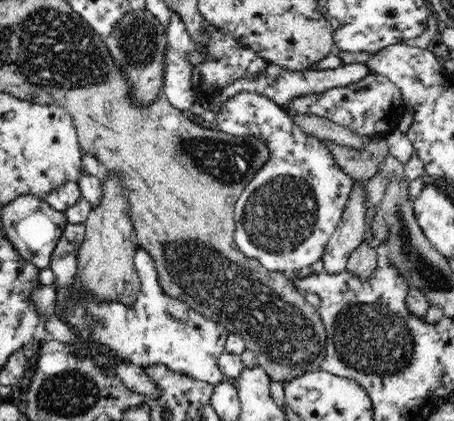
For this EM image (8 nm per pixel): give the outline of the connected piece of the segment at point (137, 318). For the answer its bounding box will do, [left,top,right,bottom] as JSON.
[63,247,229,386]

